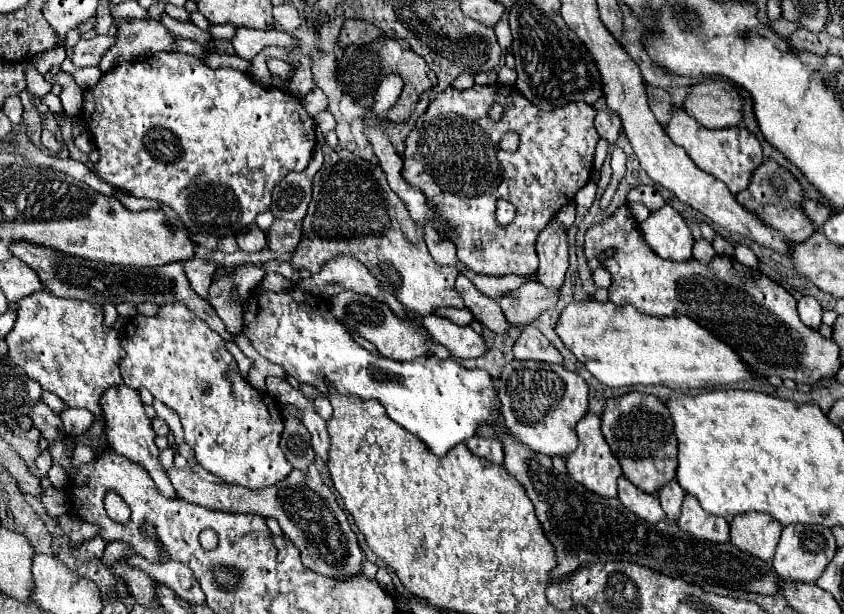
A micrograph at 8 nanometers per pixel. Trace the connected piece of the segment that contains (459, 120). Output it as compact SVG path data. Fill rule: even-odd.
M474 84L470 90L446 88L430 102L428 110L418 118L414 132L406 138L404 178L410 184L416 184L426 194L428 202L436 206L440 214L452 224L452 240L462 264L478 274L488 276L532 276L538 268L534 244L540 230L556 216L562 206L574 200L576 192L590 180L594 172L594 150L600 140L594 128L594 114L596 110L586 102L566 104L552 112L544 112L520 96L514 86L504 84ZM492 102L504 106L504 116L500 122L494 122L486 116ZM508 130L516 130L520 134L520 148L516 152L504 152L498 146L502 134ZM498 198L504 198L516 206L516 218L508 226L498 226L494 220Z

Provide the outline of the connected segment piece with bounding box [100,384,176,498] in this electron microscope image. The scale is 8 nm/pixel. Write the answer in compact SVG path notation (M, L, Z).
M126 384L108 388L100 399L100 405L106 416L106 428L104 432L108 436L112 436L112 450L136 464L140 464L142 468L148 470L148 474L152 476L152 480L156 482L158 490L166 496L166 498L174 498L176 492L168 480L168 476L164 474L164 468L158 460L158 448L154 444L154 430L152 430L152 422L148 420L148 416L144 411L144 404L140 399L138 390L128 388Z

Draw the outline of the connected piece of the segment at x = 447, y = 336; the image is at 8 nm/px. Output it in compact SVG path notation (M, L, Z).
M430 314L422 318L424 328L438 344L444 344L454 358L478 358L486 354L488 346L480 334L476 334L470 326L458 326L448 318Z

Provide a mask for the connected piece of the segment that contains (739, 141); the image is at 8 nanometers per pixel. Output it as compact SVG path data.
M672 106L672 120L666 126L666 134L674 144L682 146L688 152L688 156L700 170L722 180L732 194L742 192L748 186L752 172L762 164L762 146L748 128L744 126L740 128L732 126L720 130L704 128L692 116L684 114L684 106Z

